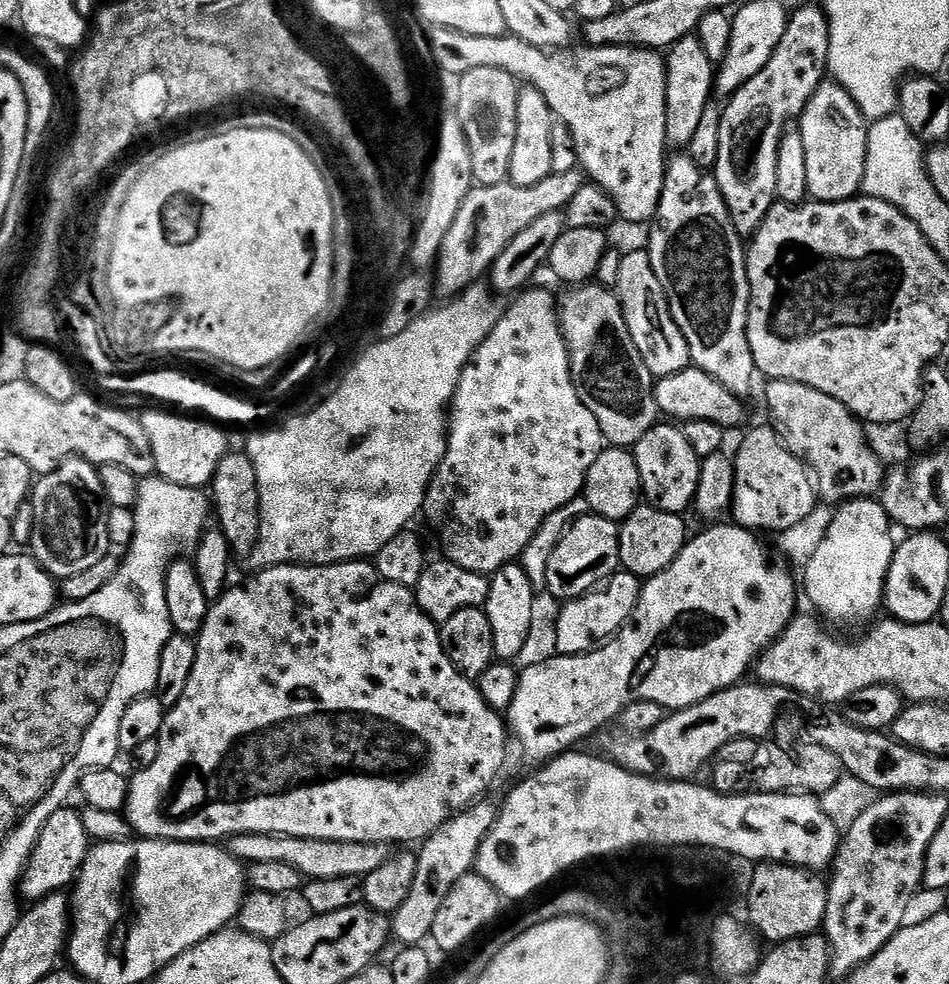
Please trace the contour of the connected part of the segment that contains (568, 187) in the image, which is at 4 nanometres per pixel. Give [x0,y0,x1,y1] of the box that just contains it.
[434,167,586,298]

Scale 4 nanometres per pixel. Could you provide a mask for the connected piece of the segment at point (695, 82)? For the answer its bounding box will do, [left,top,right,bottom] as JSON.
[666,34,716,148]

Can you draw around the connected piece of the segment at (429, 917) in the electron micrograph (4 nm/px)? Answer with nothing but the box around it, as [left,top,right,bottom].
[391,802,497,946]

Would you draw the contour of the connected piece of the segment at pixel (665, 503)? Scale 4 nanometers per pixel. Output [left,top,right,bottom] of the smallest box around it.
[634,422,701,513]

